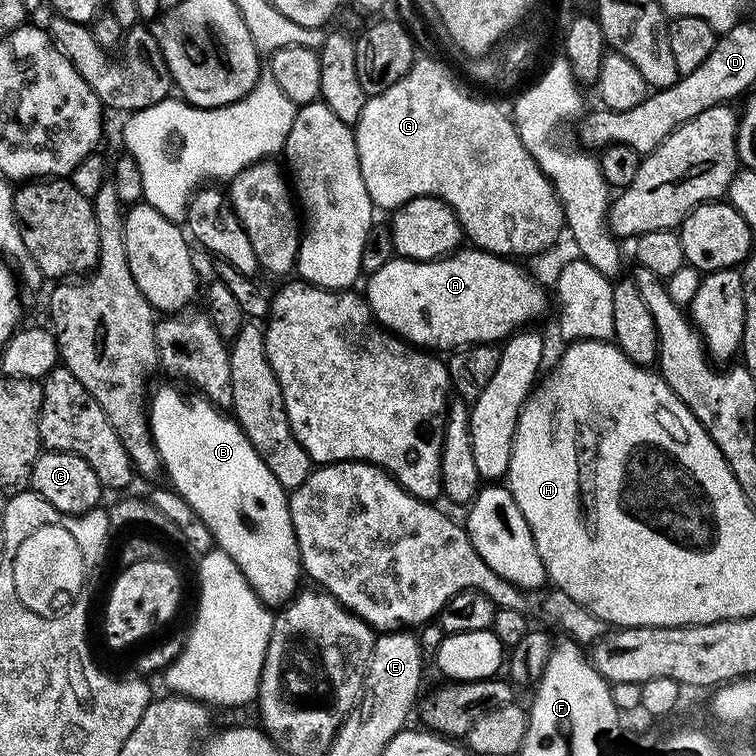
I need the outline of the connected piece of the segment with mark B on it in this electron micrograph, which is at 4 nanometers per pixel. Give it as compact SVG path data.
M172 384L162 385L157 392L155 389L148 406L148 424L152 427L152 437L163 471L166 476L168 472L172 479L169 480L171 487L196 511L198 518L206 522L215 547L234 558L260 601L269 606L287 604L296 595L301 587L300 580L302 581L300 551L288 509L289 493L280 485L278 478L270 474L266 462L262 462L254 446L250 446L246 434L231 415L225 414L195 391L188 390L188 393L184 393L183 387Z

